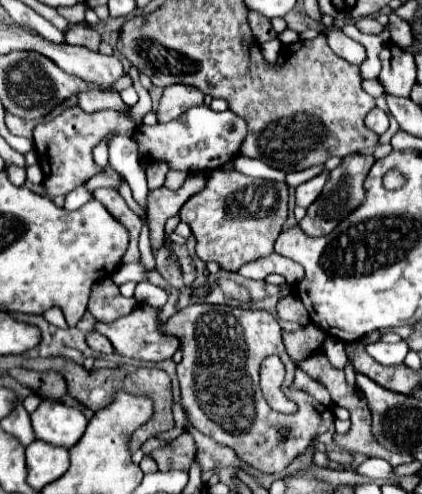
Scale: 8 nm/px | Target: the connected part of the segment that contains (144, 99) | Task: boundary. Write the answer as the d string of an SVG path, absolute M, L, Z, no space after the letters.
M129 67L129 75L133 79L133 87L138 93L138 102L129 109L128 113L131 115L131 120L135 126L142 124L144 116L152 109L152 99L149 92L141 85L139 81L139 71L137 67Z

